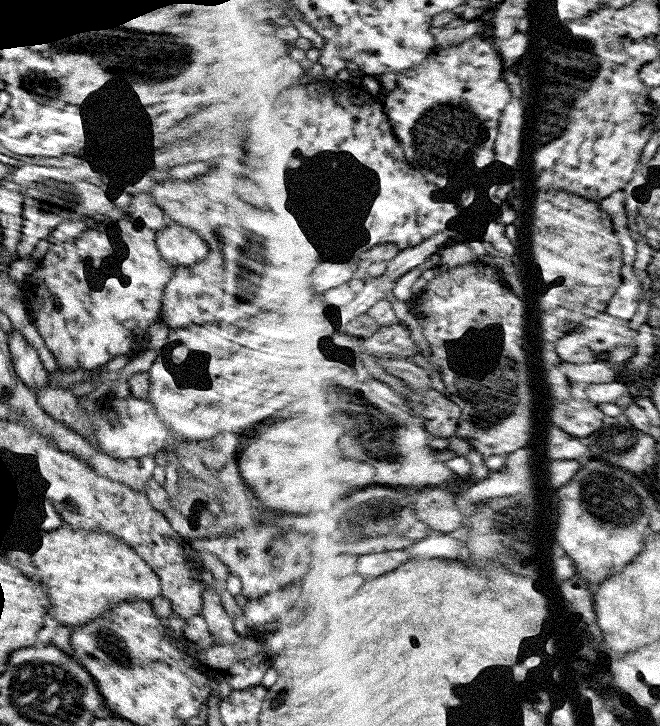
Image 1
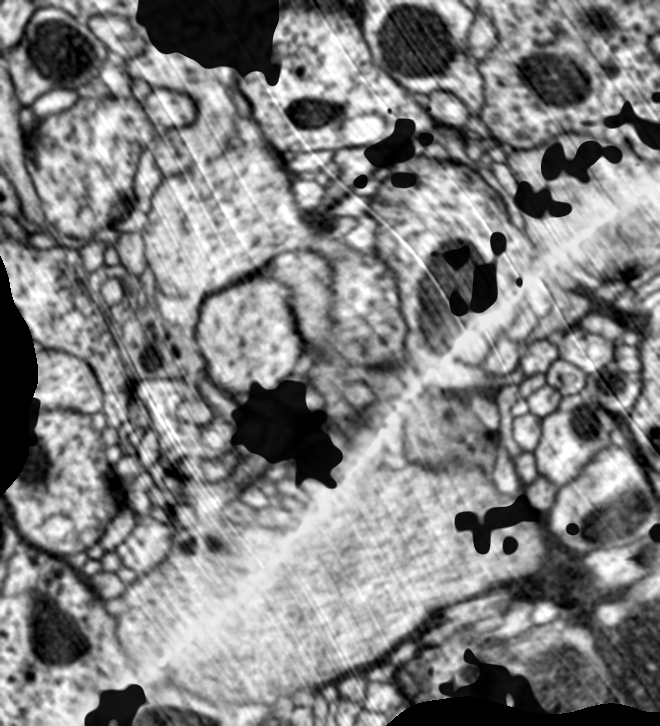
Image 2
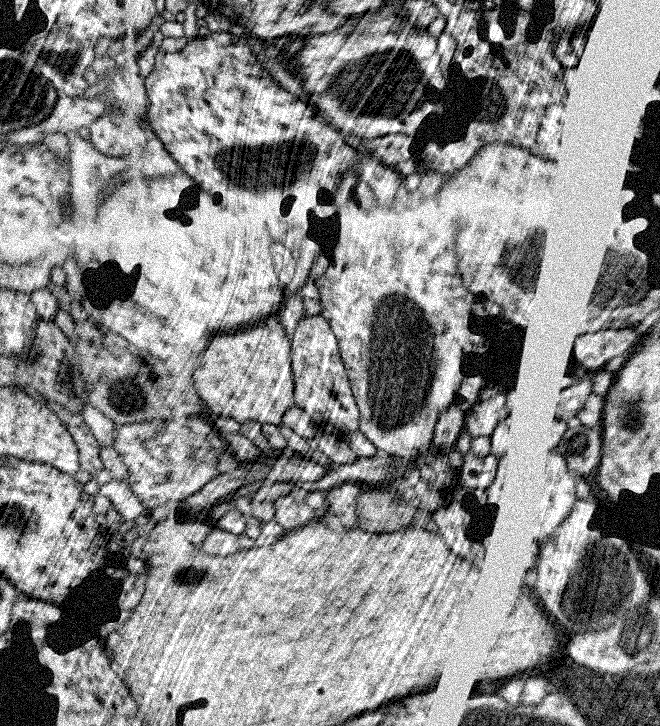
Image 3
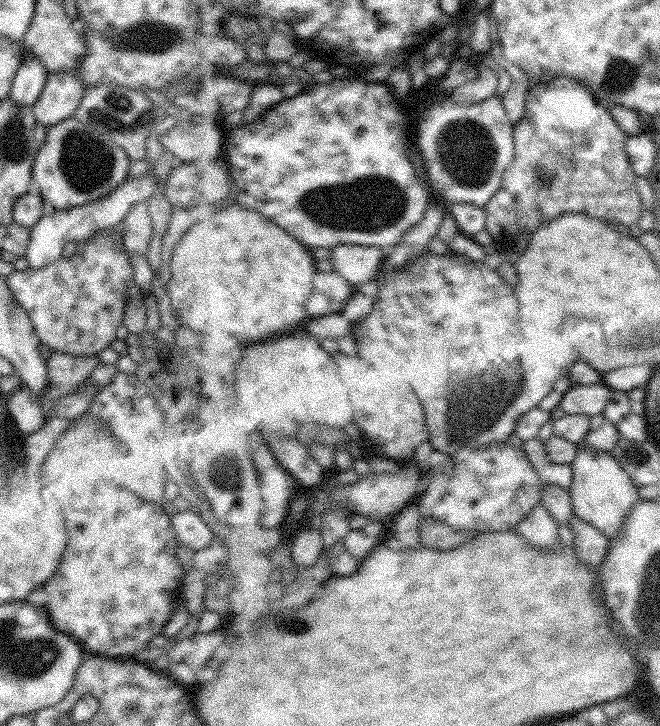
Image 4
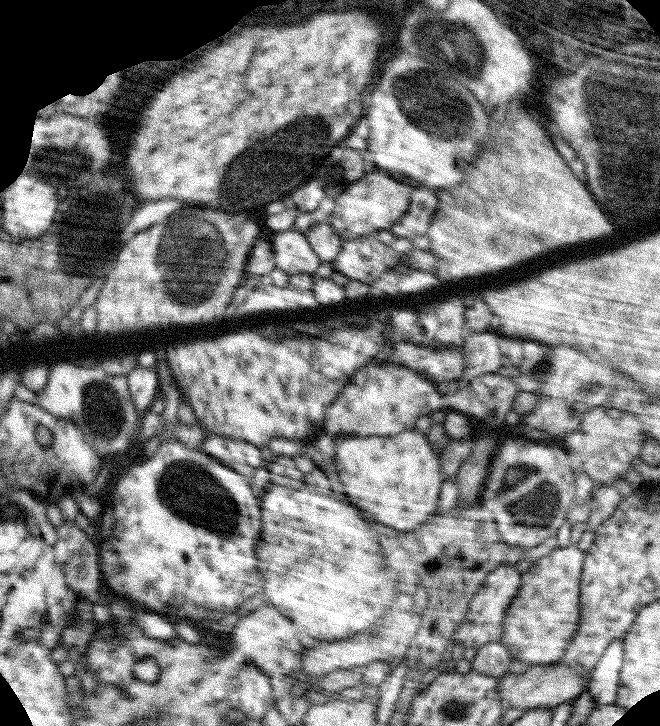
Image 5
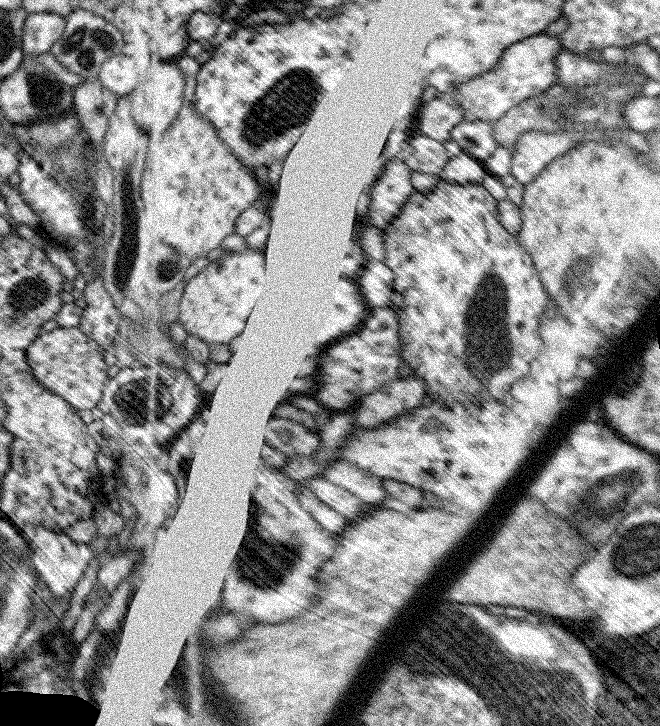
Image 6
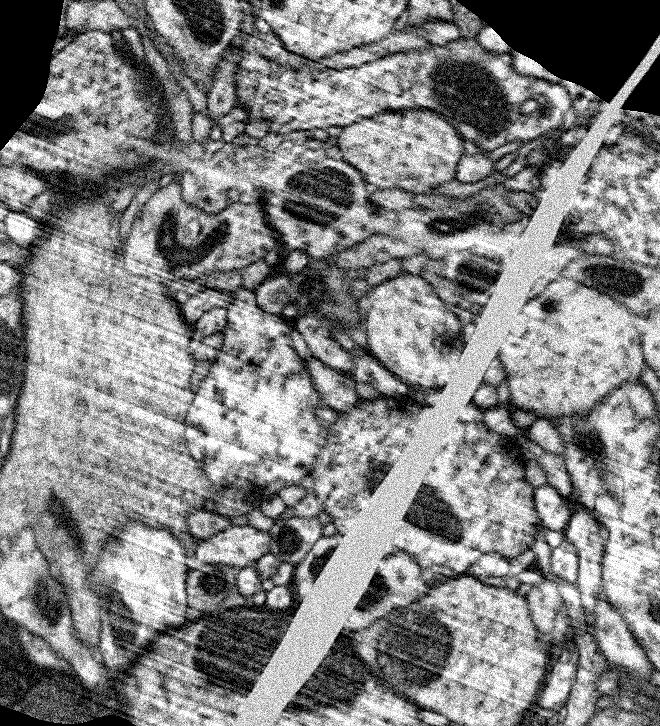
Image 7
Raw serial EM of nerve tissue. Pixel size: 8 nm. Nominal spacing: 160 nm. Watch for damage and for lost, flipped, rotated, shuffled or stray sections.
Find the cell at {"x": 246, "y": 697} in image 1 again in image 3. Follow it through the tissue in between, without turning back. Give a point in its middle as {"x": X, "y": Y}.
{"x": 127, "y": 595}

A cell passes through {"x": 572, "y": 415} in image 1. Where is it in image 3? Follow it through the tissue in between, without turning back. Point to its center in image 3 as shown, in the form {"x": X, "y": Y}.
{"x": 569, "y": 403}

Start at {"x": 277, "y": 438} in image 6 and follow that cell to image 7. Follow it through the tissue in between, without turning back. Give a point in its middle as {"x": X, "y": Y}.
{"x": 271, "y": 296}

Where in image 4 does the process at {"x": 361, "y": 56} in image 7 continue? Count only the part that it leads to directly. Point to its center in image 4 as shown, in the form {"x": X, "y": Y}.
{"x": 63, "y": 372}

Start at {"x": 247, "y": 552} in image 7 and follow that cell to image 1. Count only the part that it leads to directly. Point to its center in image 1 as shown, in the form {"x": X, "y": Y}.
{"x": 608, "y": 512}

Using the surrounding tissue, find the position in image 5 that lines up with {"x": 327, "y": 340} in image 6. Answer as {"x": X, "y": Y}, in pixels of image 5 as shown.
{"x": 375, "y": 438}

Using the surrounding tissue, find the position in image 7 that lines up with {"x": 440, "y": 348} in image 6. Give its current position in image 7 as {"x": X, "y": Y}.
{"x": 357, "y": 428}

